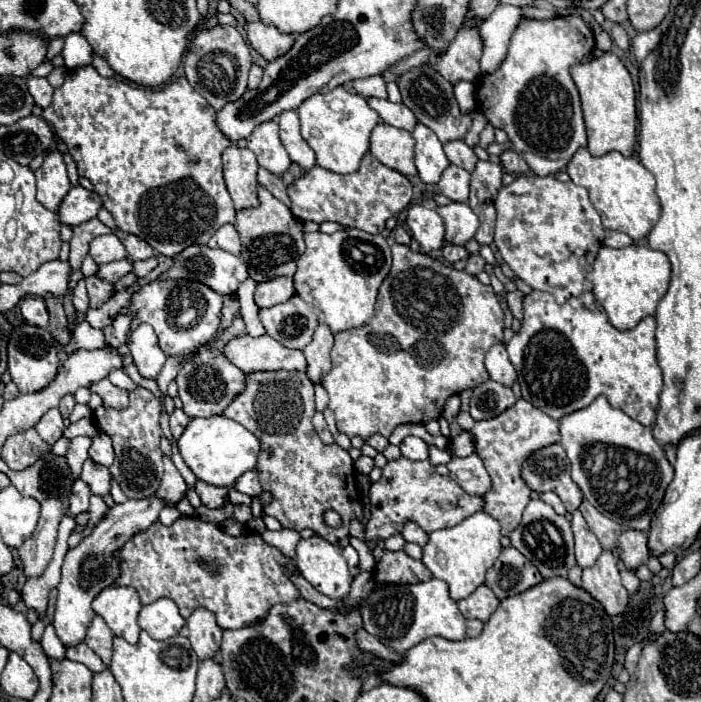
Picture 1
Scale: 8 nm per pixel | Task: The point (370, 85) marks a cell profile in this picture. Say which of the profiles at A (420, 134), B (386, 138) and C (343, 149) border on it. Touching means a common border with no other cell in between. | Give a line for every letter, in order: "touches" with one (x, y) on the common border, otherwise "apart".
A: apart
B: apart
C: touches (361, 95)

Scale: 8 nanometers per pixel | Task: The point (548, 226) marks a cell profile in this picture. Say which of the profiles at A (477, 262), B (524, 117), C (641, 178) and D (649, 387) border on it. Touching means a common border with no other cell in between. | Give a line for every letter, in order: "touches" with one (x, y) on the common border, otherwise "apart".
A: apart
B: touches (540, 175)
C: touches (590, 201)
D: touches (554, 296)

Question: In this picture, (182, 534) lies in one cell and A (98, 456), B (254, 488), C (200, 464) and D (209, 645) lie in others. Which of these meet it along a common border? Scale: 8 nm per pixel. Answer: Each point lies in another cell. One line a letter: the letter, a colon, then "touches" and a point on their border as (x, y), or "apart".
A: apart
B: apart
C: apart
D: touches (210, 611)

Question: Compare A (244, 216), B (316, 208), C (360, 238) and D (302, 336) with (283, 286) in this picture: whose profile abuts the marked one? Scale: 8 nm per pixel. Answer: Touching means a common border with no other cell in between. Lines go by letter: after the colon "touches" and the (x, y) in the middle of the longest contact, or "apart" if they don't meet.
A: touches (275, 277)
B: apart
C: touches (293, 285)
D: touches (278, 303)

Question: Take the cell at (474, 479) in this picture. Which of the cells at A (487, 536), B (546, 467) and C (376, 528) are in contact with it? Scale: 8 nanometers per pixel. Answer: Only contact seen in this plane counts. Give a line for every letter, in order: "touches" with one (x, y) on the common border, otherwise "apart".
A: apart
B: apart
C: touches (462, 487)

